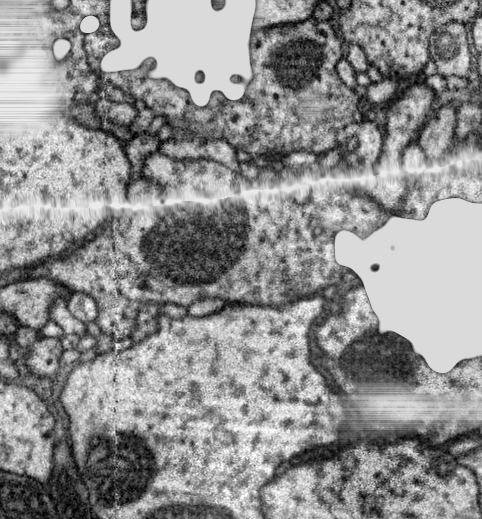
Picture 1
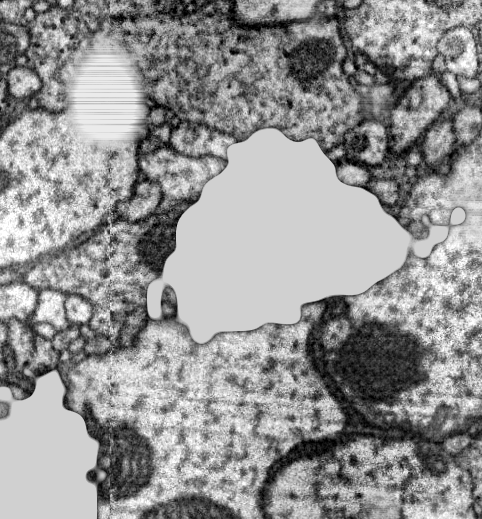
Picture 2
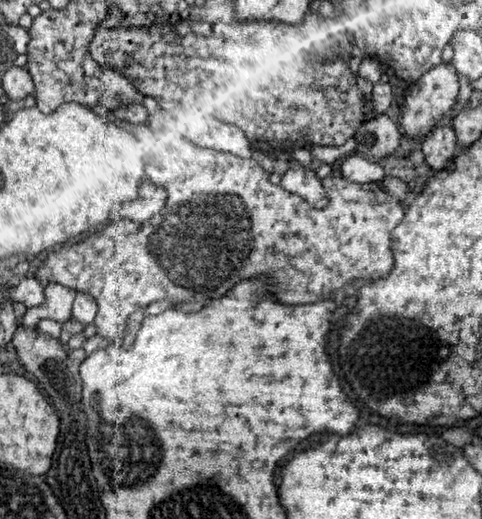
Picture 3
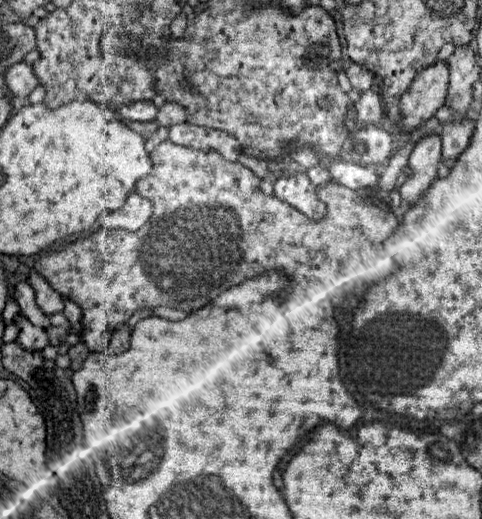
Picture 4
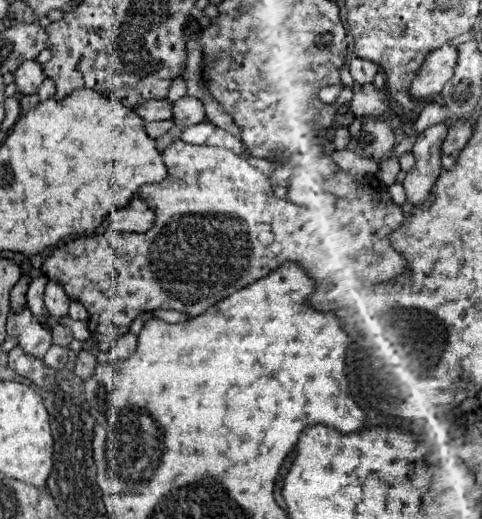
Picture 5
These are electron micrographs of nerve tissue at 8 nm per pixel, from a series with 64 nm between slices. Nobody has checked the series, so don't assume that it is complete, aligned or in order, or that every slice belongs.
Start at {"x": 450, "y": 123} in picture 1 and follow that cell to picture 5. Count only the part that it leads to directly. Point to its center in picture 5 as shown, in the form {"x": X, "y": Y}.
{"x": 418, "y": 183}

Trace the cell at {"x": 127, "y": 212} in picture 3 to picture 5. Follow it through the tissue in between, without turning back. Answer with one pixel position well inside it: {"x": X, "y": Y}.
{"x": 137, "y": 218}

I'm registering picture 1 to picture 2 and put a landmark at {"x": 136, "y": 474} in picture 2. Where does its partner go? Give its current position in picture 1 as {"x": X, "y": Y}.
{"x": 141, "y": 473}

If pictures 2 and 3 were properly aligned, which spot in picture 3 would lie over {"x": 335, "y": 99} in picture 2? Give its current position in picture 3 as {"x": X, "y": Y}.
{"x": 341, "y": 95}

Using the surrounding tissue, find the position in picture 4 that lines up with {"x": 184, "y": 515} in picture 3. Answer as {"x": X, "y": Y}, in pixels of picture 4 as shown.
{"x": 183, "y": 516}

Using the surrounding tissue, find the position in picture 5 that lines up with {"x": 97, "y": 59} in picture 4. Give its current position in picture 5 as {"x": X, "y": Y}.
{"x": 104, "y": 62}

